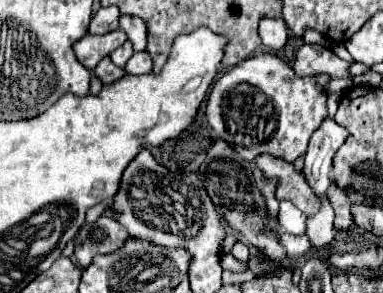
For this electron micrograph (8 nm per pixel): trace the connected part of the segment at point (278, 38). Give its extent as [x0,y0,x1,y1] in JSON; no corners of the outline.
[259,19,287,49]

